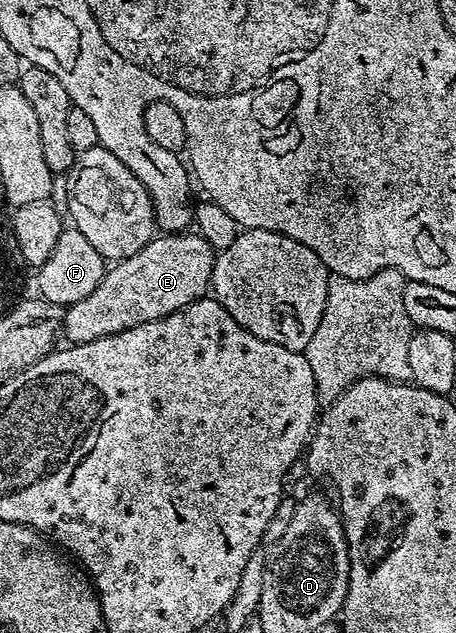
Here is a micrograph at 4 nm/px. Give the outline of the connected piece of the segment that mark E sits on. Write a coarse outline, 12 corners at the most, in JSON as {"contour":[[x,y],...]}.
{"contour":[[198,233],[153,237],[62,315],[72,345],[209,294]]}

